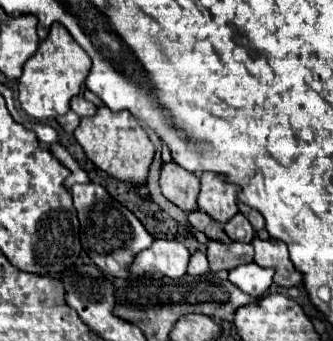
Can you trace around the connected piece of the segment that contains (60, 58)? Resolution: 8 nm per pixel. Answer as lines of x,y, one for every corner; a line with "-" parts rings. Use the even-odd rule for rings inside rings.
60,23
52,25
48,39
44,39
36,55
28,59
22,77
18,79
20,107
34,119
50,119
68,113
70,99
80,93
88,69
90,69
88,53
72,39
72,35

